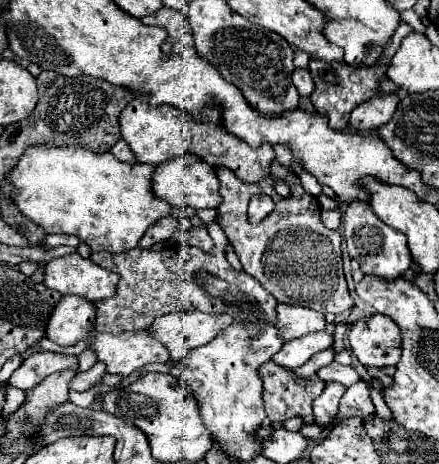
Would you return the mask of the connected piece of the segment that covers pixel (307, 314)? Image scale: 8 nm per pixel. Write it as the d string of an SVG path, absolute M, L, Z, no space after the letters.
M278 304L276 316L278 316L278 332L282 340L302 338L306 334L322 332L326 328L324 314L314 312L310 308L302 308L302 306Z

